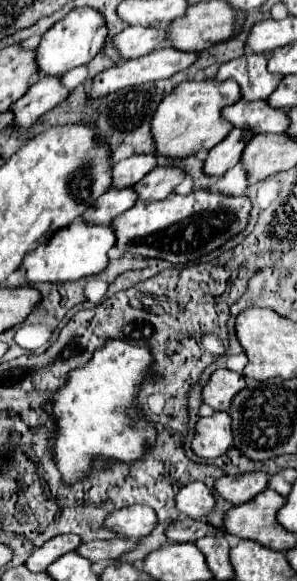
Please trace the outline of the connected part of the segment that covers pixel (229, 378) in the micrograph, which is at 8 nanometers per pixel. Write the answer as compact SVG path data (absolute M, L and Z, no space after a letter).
M217 369L203 389L203 401L215 411L229 411L231 399L247 387L245 375L231 369Z

